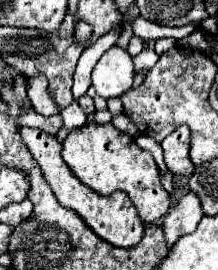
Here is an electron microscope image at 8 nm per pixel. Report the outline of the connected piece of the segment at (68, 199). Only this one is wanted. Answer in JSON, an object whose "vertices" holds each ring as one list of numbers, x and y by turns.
{"vertices":[[20,127,20,135,22,135,22,141,26,143,26,147,30,149,32,157,38,161,38,165,42,169,42,175,44,175,46,183,52,187,52,191,58,197,58,201,64,207,76,211,90,225,90,229,98,237,102,237,104,241,108,241,110,245,120,247,120,249,134,247,142,239,144,223,138,217,136,207,132,205,132,201,128,199,128,195,124,191,116,191,116,193,106,195,106,197,104,195,96,195,64,163,64,159,62,159,62,143,58,141,58,137,52,137,46,131,42,131,42,129,26,129,26,127]]}

